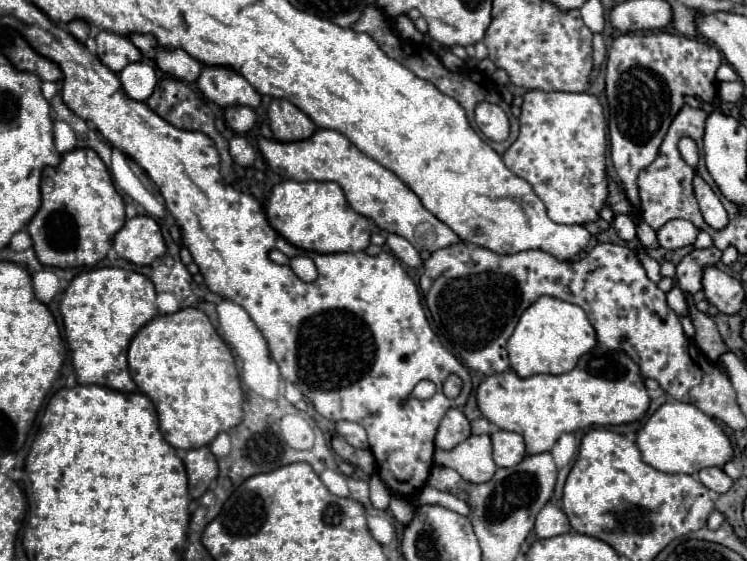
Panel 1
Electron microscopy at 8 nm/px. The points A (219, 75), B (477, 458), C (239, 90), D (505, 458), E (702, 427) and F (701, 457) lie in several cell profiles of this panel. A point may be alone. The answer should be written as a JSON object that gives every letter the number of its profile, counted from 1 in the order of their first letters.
{"A":1,"B":2,"C":1,"D":3,"E":4,"F":4}

